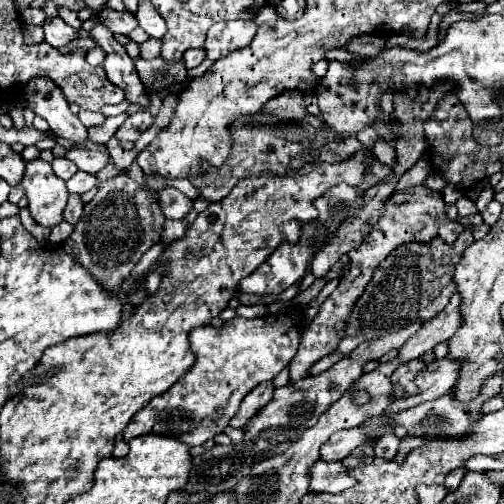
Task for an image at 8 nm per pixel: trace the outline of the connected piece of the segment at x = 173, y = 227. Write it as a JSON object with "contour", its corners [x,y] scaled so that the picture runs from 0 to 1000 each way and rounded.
{"contour":[[[333,438],[333,442],[325,446],[325,462],[321,462],[321,482],[325,482],[325,490],[333,490],[345,474],[365,470],[369,454],[373,454],[373,442],[365,442],[365,438]]]}

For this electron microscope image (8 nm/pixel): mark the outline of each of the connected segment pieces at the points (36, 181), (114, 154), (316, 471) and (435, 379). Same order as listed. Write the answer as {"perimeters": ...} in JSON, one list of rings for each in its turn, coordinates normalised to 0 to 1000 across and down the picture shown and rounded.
{"perimeters":[[[[83,315],[56,319],[44,371],[56,391],[56,415],[63,415],[71,442],[83,450],[107,450],[123,438],[135,379],[131,363],[107,347],[99,323]]],[[[226,272],[214,280],[214,296],[218,296],[218,312],[222,312],[226,327],[230,327],[242,343],[254,343],[262,319],[270,315],[270,296],[258,296],[258,300],[242,296],[242,292],[238,292],[238,280],[226,276]]],[[[631,915],[619,923],[615,974],[631,978],[675,978],[690,966],[706,962],[706,950],[690,942],[690,931],[675,915]]],[[[889,704],[849,720],[849,728],[823,752],[825,764],[833,768],[825,804],[877,788],[893,768],[905,764],[905,744],[913,744],[913,720],[905,724],[905,712],[889,712]]]]}

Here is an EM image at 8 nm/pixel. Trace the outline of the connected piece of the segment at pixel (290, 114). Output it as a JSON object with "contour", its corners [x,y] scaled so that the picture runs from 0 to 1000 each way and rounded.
{"contour":[[[575,181],[563,188],[552,188],[544,200],[536,196],[524,208],[524,220],[544,228],[556,240],[579,240],[579,236],[599,236],[607,228],[607,212],[603,212],[603,188],[591,181]]]}

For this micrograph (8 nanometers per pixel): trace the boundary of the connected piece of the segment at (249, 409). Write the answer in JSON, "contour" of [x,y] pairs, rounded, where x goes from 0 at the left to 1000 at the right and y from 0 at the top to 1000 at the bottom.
{"contour":[[[520,760],[512,768],[504,768],[484,788],[484,796],[476,804],[476,815],[456,835],[456,847],[484,847],[532,800],[532,792],[540,792],[540,780],[544,780],[540,760]]]}

